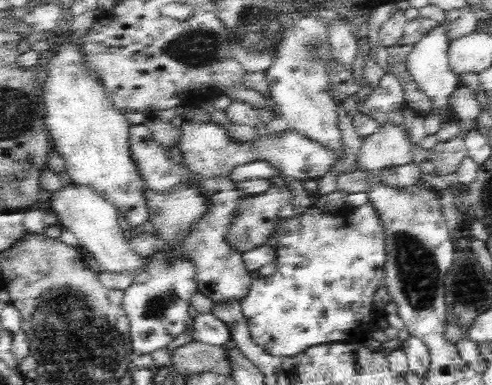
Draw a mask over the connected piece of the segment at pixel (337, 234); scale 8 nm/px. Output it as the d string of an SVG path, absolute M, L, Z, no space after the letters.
M369 203L352 209L344 209L340 214L328 214L325 211L310 206L298 217L292 219L281 219L277 223L276 231L273 234L276 237L277 250L277 266L274 274L268 277L260 276L258 279L252 279L249 292L246 297L241 300L241 308L243 316L247 321L247 326L250 330L251 339L253 342L263 349L266 353L273 355L276 358L292 357L296 354L301 354L309 350L309 347L314 347L320 344L327 344L332 342L340 343L361 343L367 337L368 333L378 327L379 319L376 315L374 305L372 304L372 296L376 290L383 285L385 278L384 264L386 260L385 249L385 231L383 225L375 213L375 209Z

